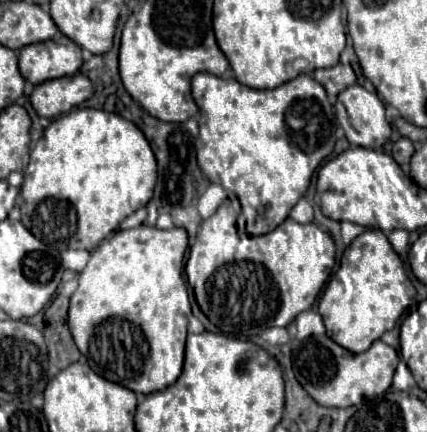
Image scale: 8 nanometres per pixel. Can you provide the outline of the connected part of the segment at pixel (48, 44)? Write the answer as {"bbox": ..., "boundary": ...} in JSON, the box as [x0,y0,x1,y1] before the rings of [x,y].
{"bbox":[18,33,84,85],"boundary":[[[56,33],[44,43],[32,43],[18,51],[20,73],[26,81],[38,85],[48,79],[74,75],[84,59],[82,49],[62,33]]]}

